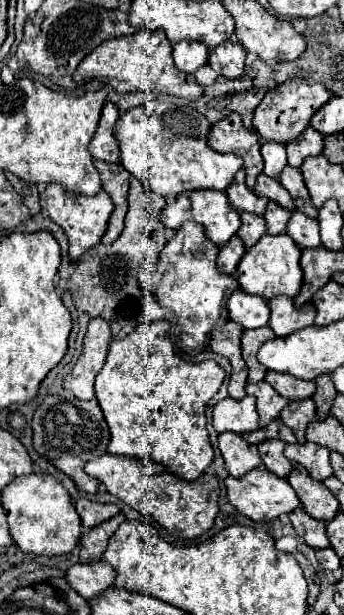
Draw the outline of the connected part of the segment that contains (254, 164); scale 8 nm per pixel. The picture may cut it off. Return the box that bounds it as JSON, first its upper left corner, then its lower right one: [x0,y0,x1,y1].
[207,113,263,187]

